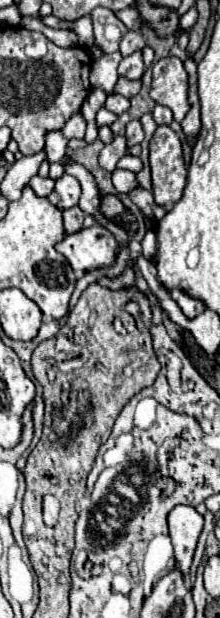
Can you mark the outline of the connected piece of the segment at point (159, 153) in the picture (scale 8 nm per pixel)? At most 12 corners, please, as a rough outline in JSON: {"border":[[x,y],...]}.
{"border":[[162,125],[150,141],[152,195],[182,199],[186,163],[178,135]]}

